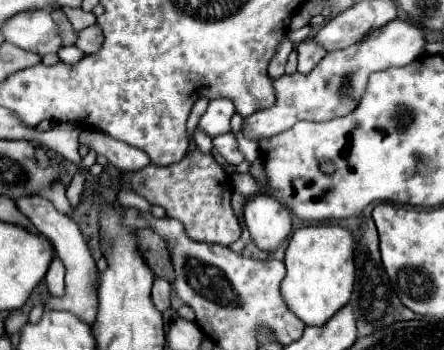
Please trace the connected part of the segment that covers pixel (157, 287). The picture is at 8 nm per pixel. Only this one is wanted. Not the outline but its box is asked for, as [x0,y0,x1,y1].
[151,278,171,312]

